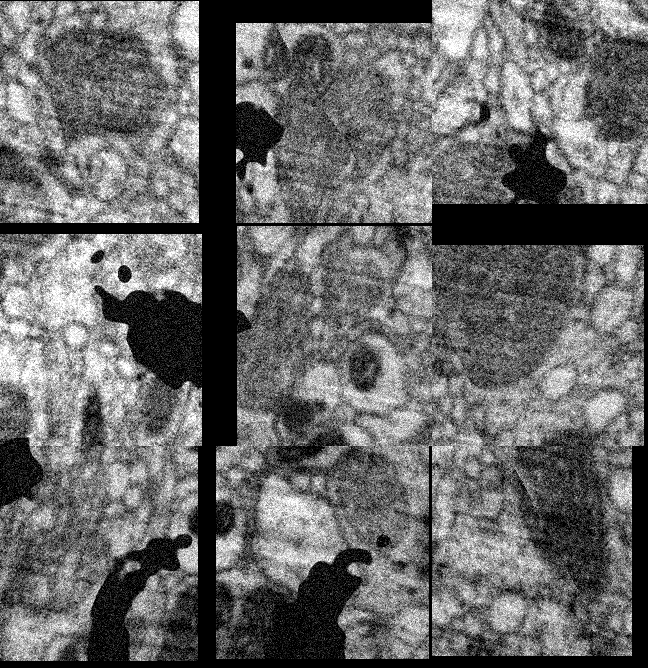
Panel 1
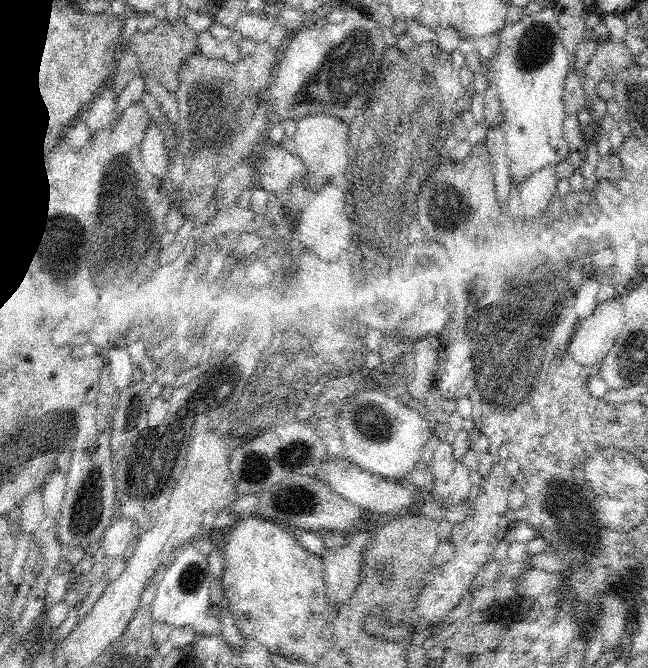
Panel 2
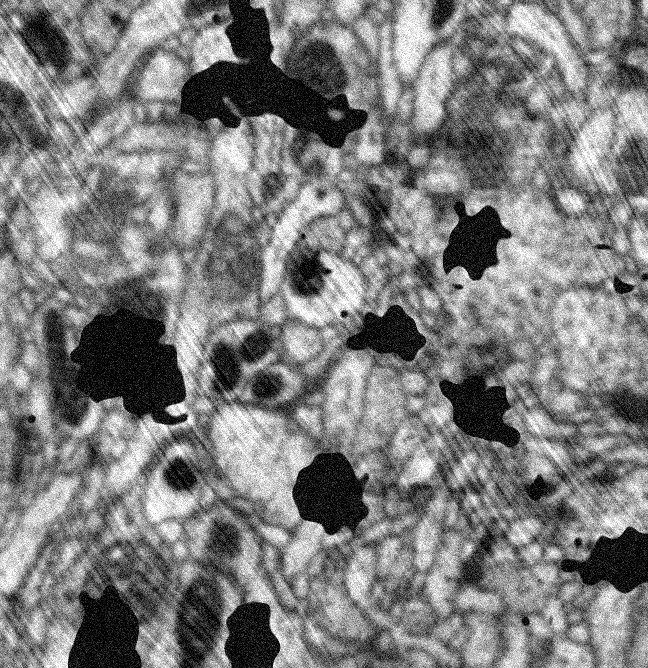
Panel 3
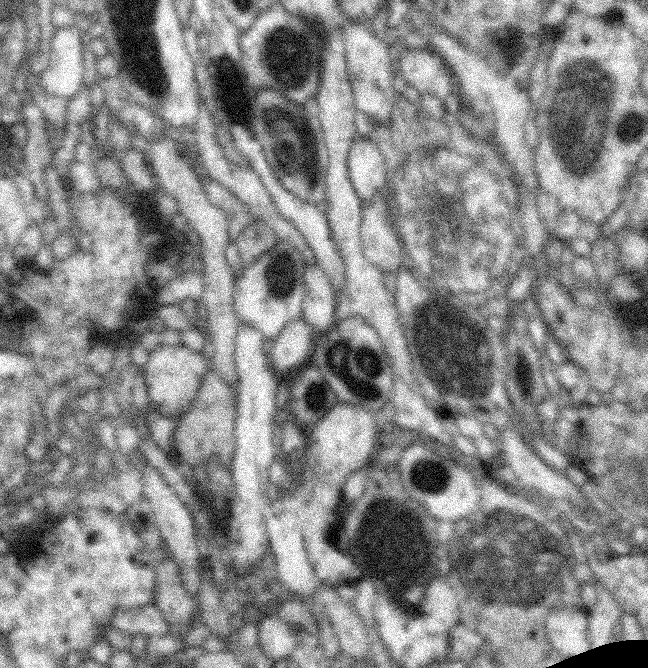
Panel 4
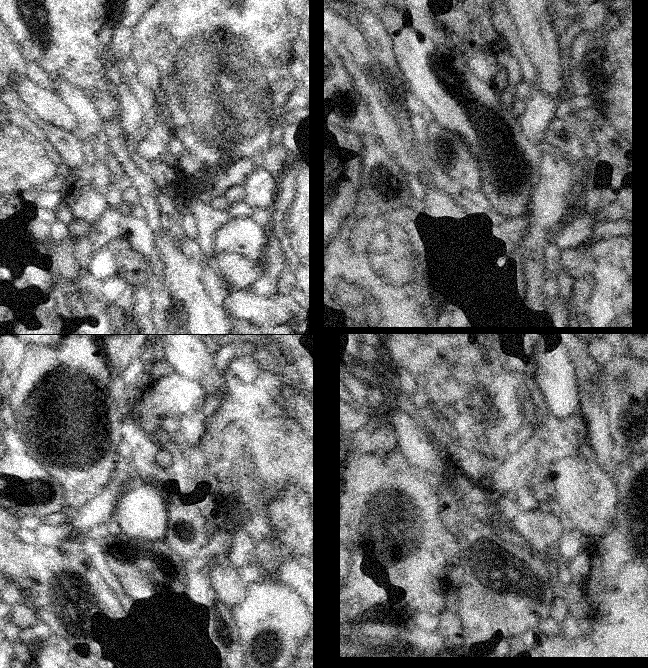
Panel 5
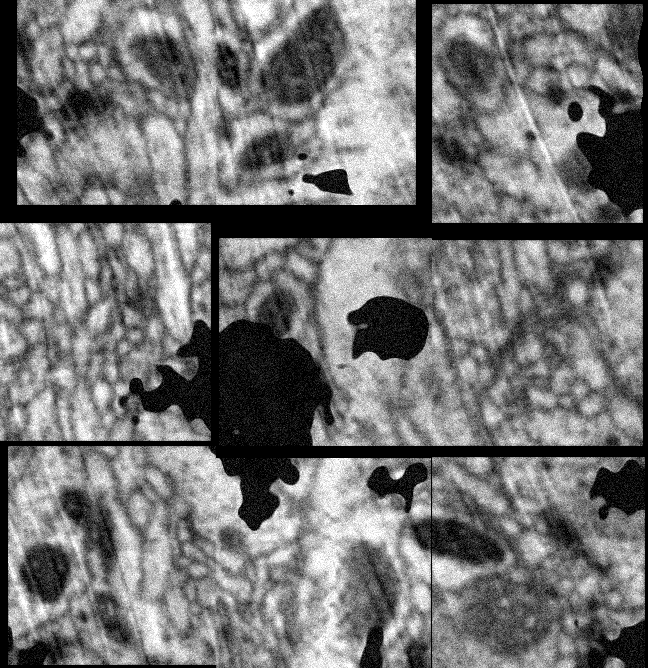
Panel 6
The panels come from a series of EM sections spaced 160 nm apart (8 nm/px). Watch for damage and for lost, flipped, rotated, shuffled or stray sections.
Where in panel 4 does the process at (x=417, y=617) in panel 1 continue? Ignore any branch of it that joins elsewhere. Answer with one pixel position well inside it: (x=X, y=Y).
(x=275, y=637)

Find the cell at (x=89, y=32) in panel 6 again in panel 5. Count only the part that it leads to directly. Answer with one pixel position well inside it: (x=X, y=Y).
(x=540, y=105)

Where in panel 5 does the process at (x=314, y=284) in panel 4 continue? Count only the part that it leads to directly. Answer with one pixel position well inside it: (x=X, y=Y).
(x=200, y=594)

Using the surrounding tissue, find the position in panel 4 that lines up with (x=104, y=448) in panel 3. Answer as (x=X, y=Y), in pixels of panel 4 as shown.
(x=496, y=448)

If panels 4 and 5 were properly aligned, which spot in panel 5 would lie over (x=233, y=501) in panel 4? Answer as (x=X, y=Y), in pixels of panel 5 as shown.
(x=281, y=415)

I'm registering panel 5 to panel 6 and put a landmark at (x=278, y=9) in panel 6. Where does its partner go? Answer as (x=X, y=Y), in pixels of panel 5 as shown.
(x=343, y=254)

